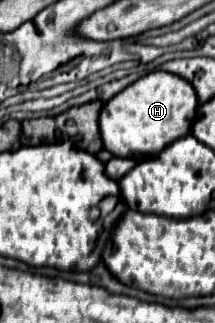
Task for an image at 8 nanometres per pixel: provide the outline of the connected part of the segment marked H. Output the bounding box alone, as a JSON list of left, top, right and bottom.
[99,71,197,161]

